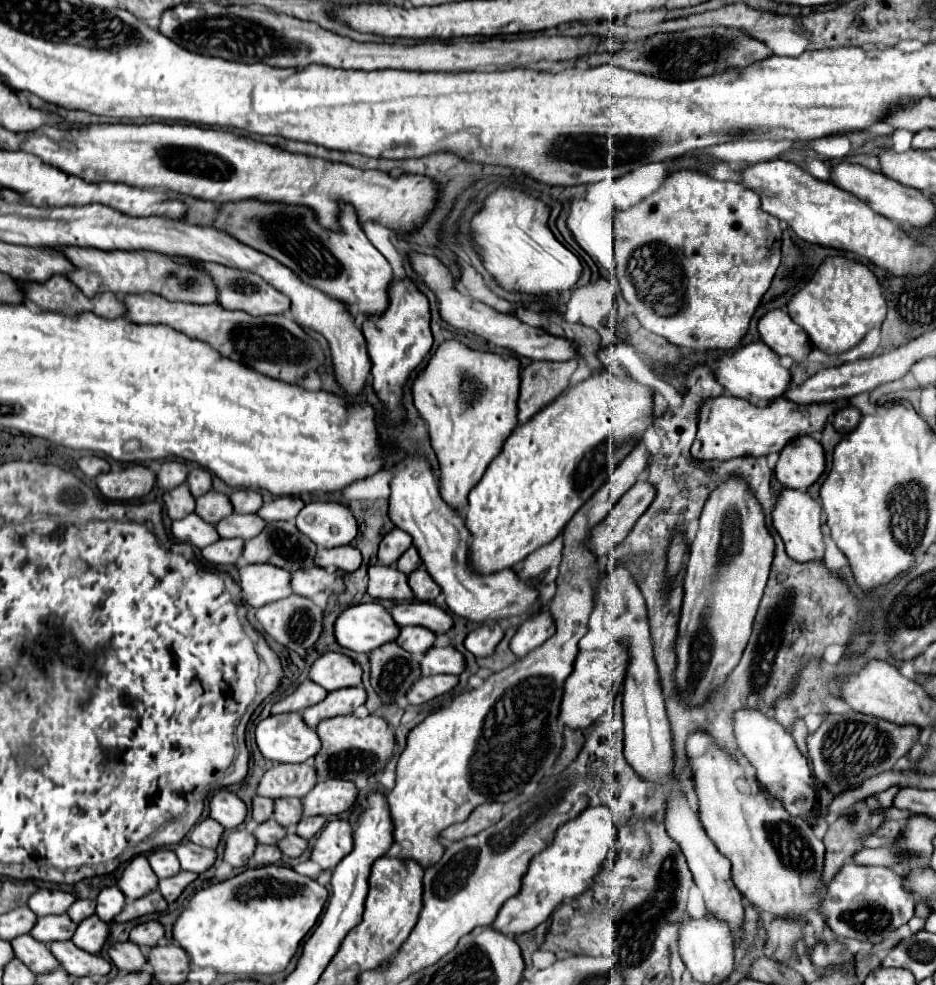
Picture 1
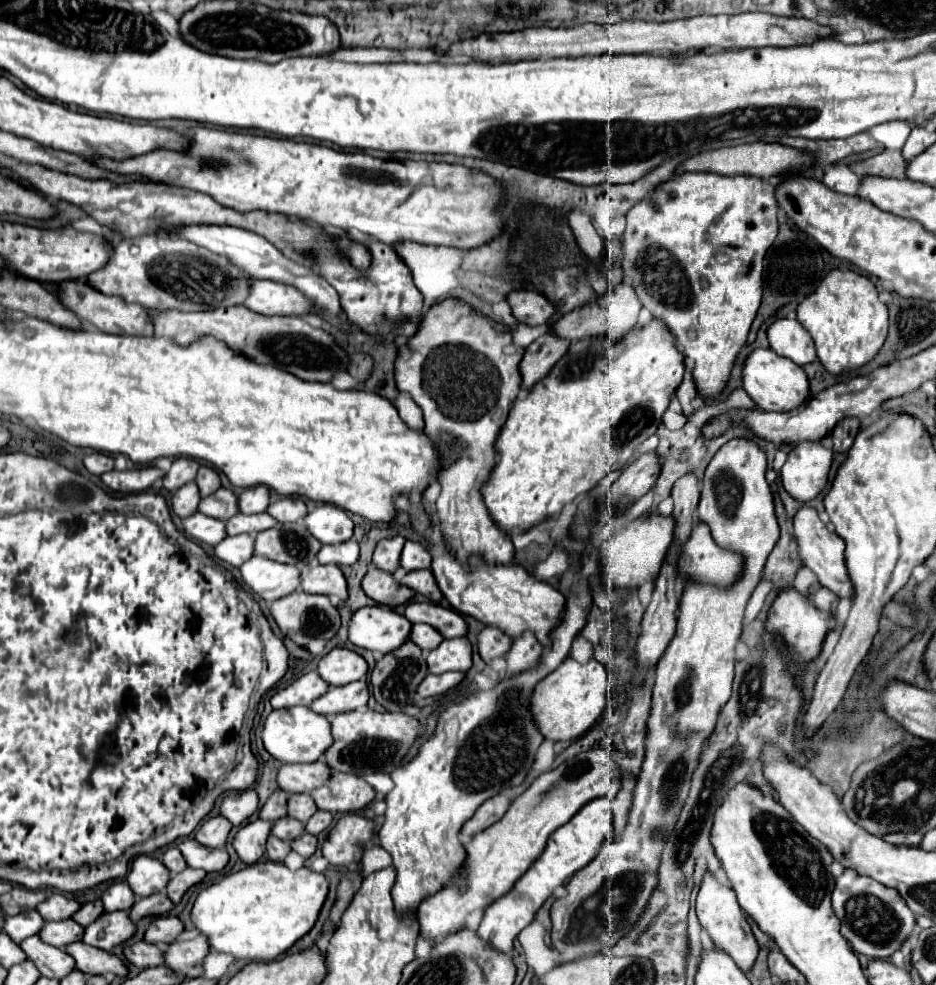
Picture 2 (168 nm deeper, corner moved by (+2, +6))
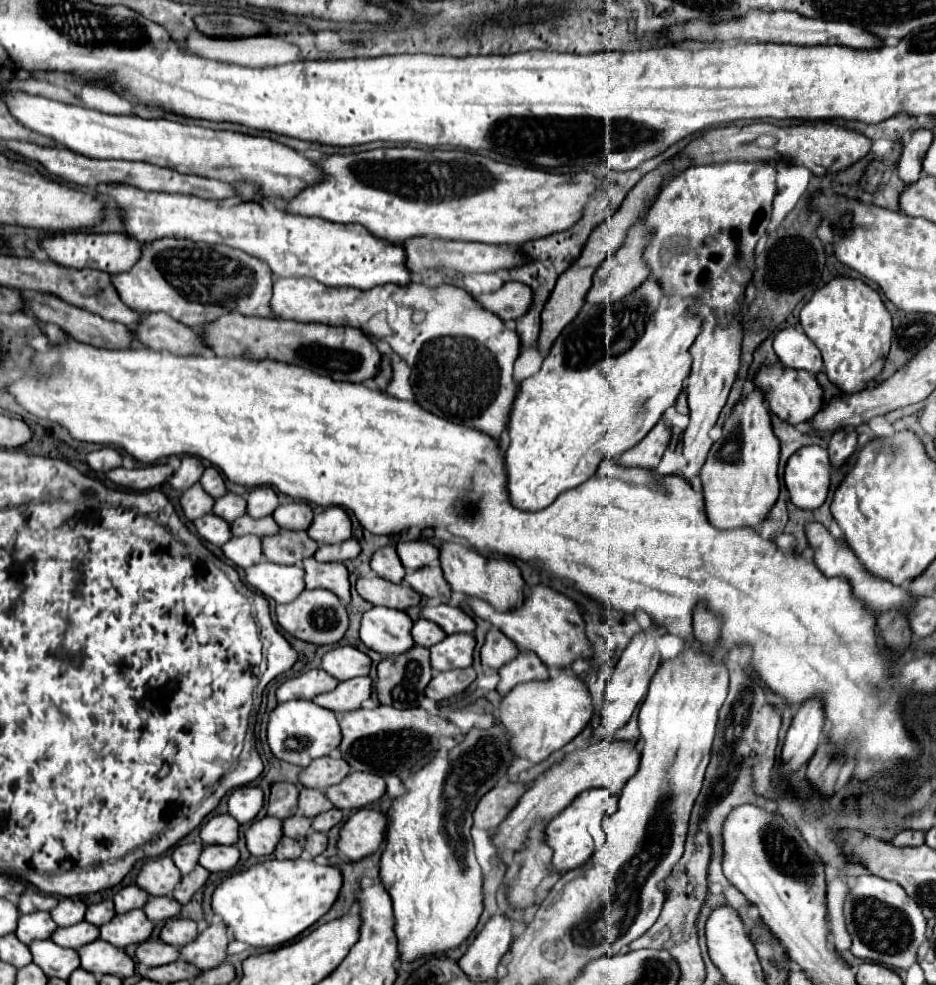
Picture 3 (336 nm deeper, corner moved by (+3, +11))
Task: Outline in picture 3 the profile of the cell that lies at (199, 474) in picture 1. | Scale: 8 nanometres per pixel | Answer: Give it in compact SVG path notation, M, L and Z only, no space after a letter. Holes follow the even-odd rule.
M206 467L204 475L200 477L200 485L204 487L204 491L212 497L220 497L222 493L226 493L226 485L222 481L222 475L218 473L216 467Z

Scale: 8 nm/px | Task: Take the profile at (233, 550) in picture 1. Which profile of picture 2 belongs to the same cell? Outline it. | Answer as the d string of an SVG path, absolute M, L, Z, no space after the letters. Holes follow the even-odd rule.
M239 534L239 536L227 536L223 542L215 546L215 556L235 568L239 568L247 558L253 556L253 542L255 538L249 534Z

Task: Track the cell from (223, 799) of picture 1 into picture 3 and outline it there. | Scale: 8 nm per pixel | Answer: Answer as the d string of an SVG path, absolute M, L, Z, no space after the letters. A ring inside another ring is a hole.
M238 787L228 797L228 813L238 823L250 823L262 809L262 789L260 787Z

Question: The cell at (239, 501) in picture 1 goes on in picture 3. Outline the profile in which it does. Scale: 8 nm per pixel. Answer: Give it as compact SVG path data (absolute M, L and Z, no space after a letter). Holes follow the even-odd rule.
M262 485L262 487L254 487L248 493L248 515L250 517L266 517L272 515L274 509L278 507L278 495L272 487Z

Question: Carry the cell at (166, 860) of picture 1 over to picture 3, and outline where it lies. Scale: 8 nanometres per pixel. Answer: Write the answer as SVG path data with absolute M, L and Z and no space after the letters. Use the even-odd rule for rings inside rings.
M188 843L188 845L174 847L172 861L182 871L182 875L186 875L186 873L190 873L190 869L194 869L194 865L198 863L200 849L202 849L202 845L198 845L198 843Z

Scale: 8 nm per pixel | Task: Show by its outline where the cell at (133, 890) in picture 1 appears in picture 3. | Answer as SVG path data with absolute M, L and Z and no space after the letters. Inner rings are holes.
M160 855L148 859L136 877L136 885L144 889L148 895L170 895L174 885L180 881L180 871L174 865L172 857Z

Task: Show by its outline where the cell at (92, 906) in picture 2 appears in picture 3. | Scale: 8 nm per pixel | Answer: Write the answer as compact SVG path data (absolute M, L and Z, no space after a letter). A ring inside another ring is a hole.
M104 899L104 901L100 901L100 903L90 905L90 907L86 909L86 917L84 917L84 919L86 919L88 923L92 923L92 925L102 925L102 923L110 921L114 915L116 915L116 913L114 913L112 901L110 901L110 899Z

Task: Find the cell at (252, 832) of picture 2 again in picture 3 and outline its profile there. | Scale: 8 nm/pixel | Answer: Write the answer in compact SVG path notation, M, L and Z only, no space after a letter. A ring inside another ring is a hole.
M264 817L254 821L246 831L246 847L252 855L272 855L276 843L282 837L282 821L276 817Z

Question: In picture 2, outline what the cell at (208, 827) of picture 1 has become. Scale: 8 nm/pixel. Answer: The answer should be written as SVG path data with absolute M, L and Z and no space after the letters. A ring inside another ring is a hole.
M215 816L201 824L201 828L195 834L195 840L209 848L223 848L227 844L231 828L233 826L231 826L231 822L227 822L227 818Z

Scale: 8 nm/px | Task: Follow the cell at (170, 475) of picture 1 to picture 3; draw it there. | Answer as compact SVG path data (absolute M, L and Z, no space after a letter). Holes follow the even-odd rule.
M186 455L182 457L182 463L180 467L174 471L174 475L168 479L168 483L178 489L178 491L184 491L188 489L190 485L198 483L198 479L202 477L204 473L204 465L198 457L192 457L192 455Z

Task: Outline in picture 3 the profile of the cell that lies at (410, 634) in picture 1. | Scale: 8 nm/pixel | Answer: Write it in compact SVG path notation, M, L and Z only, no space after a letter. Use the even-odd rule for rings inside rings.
M418 619L412 627L412 639L414 639L414 643L418 643L422 647L432 647L434 643L442 641L444 637L446 637L446 633L436 623L430 623L428 619Z

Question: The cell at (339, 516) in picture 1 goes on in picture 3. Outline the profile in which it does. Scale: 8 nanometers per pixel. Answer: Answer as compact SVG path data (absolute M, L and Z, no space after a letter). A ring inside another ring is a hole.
M326 507L318 515L314 515L308 533L318 543L338 543L350 539L352 523L342 507Z

